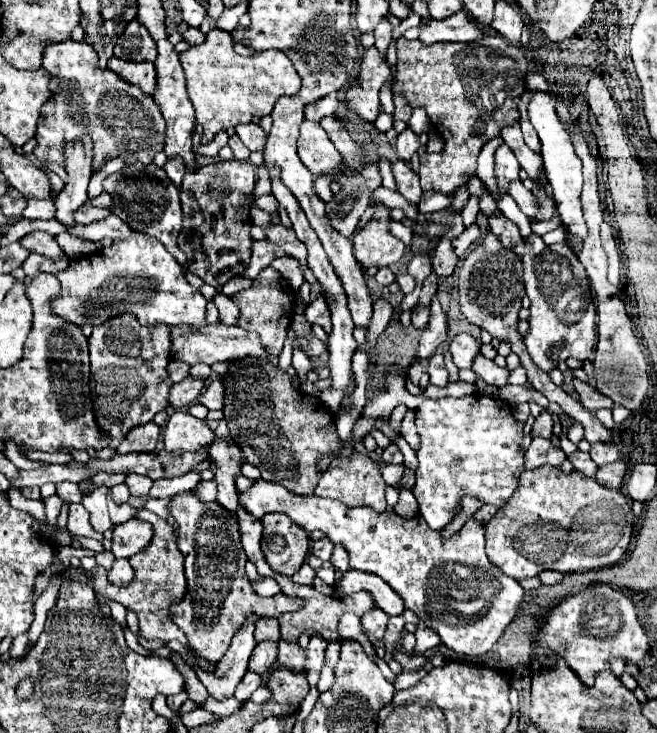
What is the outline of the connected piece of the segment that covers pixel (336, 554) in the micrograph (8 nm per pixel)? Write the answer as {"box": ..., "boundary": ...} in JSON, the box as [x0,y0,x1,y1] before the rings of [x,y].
{"box":[331,545,349,579],"boundary":[[[335,545],[333,549],[333,555],[331,555],[331,563],[335,567],[335,573],[337,573],[337,579],[349,569],[349,553],[345,551],[343,545]]]}

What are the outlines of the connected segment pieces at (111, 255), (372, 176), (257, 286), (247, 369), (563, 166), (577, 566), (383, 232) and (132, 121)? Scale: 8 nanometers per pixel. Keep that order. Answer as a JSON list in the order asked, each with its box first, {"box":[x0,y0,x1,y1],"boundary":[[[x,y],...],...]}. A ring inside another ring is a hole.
[{"box":[53,233,207,327],"boundary":[[[147,233],[115,239],[111,247],[99,249],[81,259],[73,259],[57,277],[61,281],[61,297],[53,301],[53,311],[79,327],[83,327],[87,321],[101,325],[109,317],[125,311],[137,315],[137,319],[141,319],[145,325],[207,325],[205,297],[185,281],[183,267],[165,249],[165,245]]]},{"box":[325,165,381,237],"boundary":[[[365,165],[359,171],[343,167],[343,175],[345,177],[337,179],[341,191],[333,195],[333,201],[329,201],[325,209],[333,229],[343,237],[353,237],[361,215],[371,203],[371,193],[381,185],[381,175],[375,165]]]},{"box":[233,267,295,355],"boundary":[[[265,267],[257,279],[253,281],[253,285],[245,291],[239,291],[233,297],[235,305],[241,309],[241,317],[239,317],[239,327],[249,329],[249,331],[257,331],[261,337],[261,343],[265,343],[265,347],[269,347],[269,351],[277,351],[277,355],[283,349],[283,341],[287,335],[287,327],[293,321],[293,311],[295,311],[295,295],[293,295],[293,287],[289,285],[287,279],[281,277],[279,271]]]},{"box":[225,359,341,495],"boundary":[[[241,359],[231,363],[225,383],[225,419],[229,421],[231,437],[243,449],[247,463],[253,463],[261,469],[261,479],[279,483],[287,491],[295,495],[313,495],[321,471],[317,469],[319,461],[329,455],[333,457],[341,449],[341,439],[337,437],[333,417],[321,399],[307,395],[293,387],[291,377],[277,367],[277,359],[273,363],[261,363],[261,359]]]},{"box":[527,89,587,239],"boundary":[[[529,89],[527,93],[531,95],[529,107],[527,107],[529,119],[531,119],[535,131],[537,131],[539,139],[541,139],[541,155],[545,159],[545,177],[547,177],[547,181],[551,185],[551,193],[553,193],[553,199],[555,199],[555,207],[557,207],[559,219],[567,227],[569,233],[573,233],[579,239],[585,239],[587,225],[585,225],[585,219],[583,219],[583,213],[581,213],[581,201],[579,201],[581,185],[583,185],[581,159],[577,157],[577,153],[573,149],[569,131],[565,129],[565,125],[557,117],[553,97],[549,93],[537,91],[537,89]]]},{"box":[485,465,633,579],"boundary":[[[543,465],[521,475],[521,487],[513,493],[513,499],[499,509],[491,521],[485,525],[487,533],[487,557],[495,563],[505,575],[513,579],[537,577],[545,569],[561,573],[591,571],[601,567],[611,567],[619,563],[629,547],[633,531],[633,511],[627,497],[621,491],[601,487],[595,479],[585,479],[579,471],[565,475],[559,467]]]},{"box":[353,203,405,267],"boundary":[[[377,203],[377,209],[365,227],[355,235],[353,249],[363,267],[383,267],[399,261],[405,253],[405,243],[389,233],[390,211]]]},{"box":[35,41,165,169],"boundary":[[[61,41],[45,49],[43,67],[51,73],[51,99],[41,107],[37,125],[35,159],[43,165],[65,163],[65,145],[89,135],[93,141],[93,169],[115,157],[159,153],[165,143],[165,119],[151,95],[127,83],[111,69],[99,67],[95,49],[85,41]]]}]

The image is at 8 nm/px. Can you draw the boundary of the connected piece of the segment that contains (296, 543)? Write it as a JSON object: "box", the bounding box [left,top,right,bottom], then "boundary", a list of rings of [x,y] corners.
{"box":[263,515,309,575],"boundary":[[[263,515],[263,553],[273,571],[295,575],[305,563],[309,551],[309,535],[297,527],[287,515]]]}

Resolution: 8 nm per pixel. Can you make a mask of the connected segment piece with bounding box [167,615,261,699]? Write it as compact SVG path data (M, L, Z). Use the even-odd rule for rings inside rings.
M249 615L249 619L239 627L237 635L233 637L229 651L217 663L217 671L213 671L213 673L199 671L199 667L193 663L193 659L187 655L187 649L181 643L170 641L167 643L167 647L171 651L177 651L179 655L185 655L185 659L189 659L189 663L193 665L197 675L201 675L201 683L205 683L207 691L215 699L225 699L225 697L233 695L237 683L243 679L243 675L247 671L249 657L251 657L251 653L253 653L253 649L257 645L257 641L255 641L255 625L257 625L259 619L261 619L259 615Z

